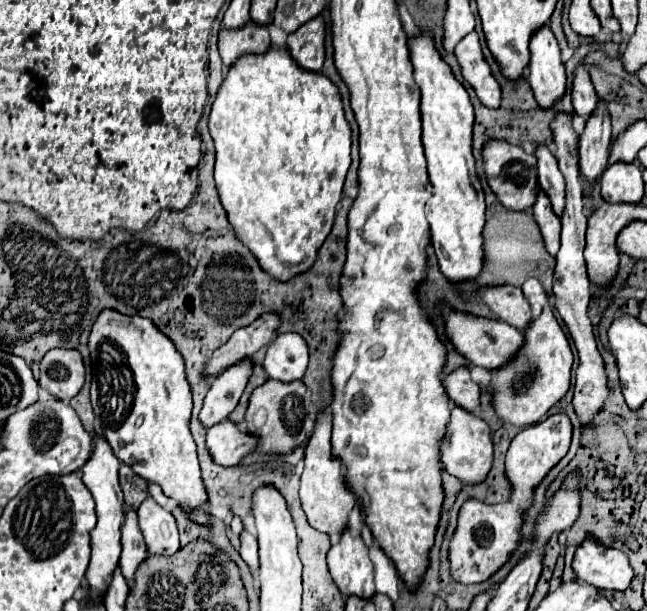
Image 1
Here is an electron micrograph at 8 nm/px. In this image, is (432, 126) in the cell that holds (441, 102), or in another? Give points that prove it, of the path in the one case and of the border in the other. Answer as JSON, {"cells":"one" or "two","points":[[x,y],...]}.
{"cells":"one","points":[[435,112]]}

